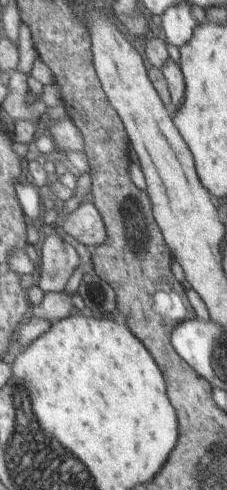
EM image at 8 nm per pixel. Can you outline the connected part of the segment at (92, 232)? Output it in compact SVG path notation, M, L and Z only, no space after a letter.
M79 202L79 204L64 218L59 228L69 234L83 246L95 246L106 242L101 218L93 202Z

